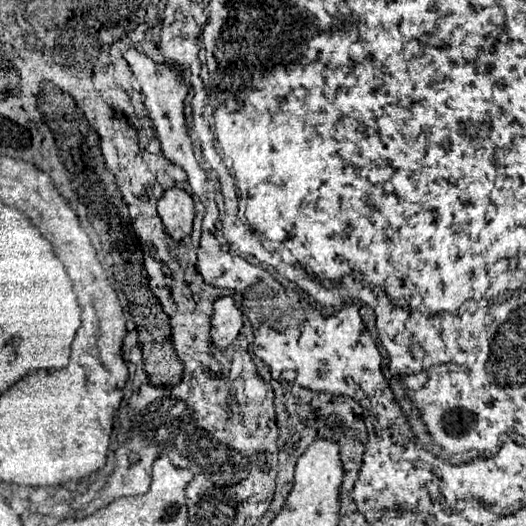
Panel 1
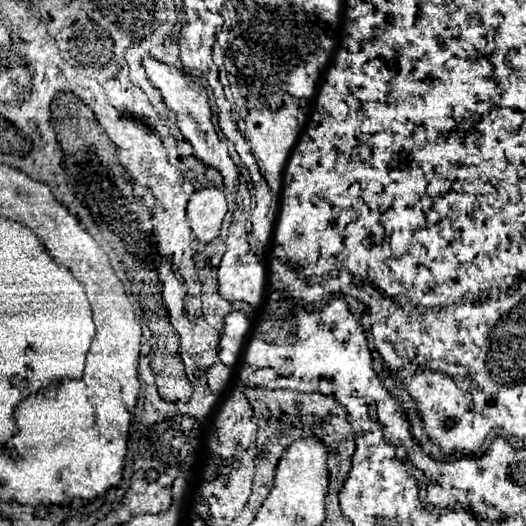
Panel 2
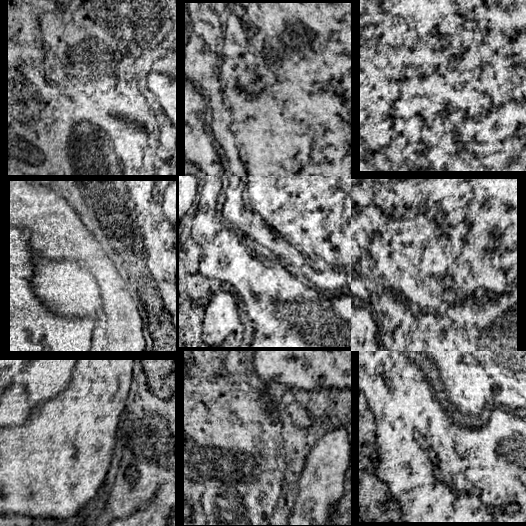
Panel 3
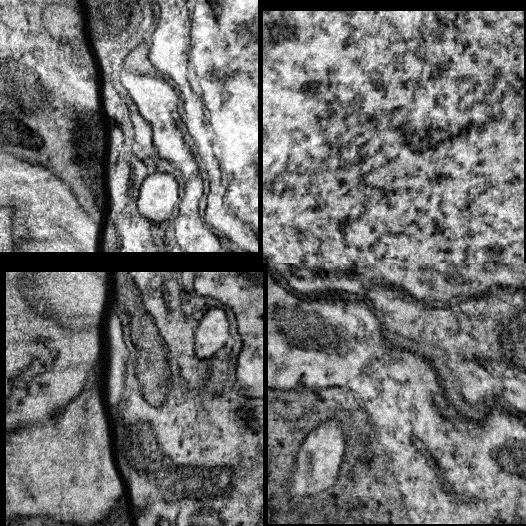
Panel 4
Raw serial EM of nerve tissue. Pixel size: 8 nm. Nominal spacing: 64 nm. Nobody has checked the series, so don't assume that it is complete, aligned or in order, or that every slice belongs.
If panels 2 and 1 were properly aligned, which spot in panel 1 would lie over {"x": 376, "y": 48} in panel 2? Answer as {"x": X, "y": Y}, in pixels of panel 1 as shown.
{"x": 387, "y": 57}

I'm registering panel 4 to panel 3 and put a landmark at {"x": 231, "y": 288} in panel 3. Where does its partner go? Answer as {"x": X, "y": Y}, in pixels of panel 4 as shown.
{"x": 224, "y": 305}

